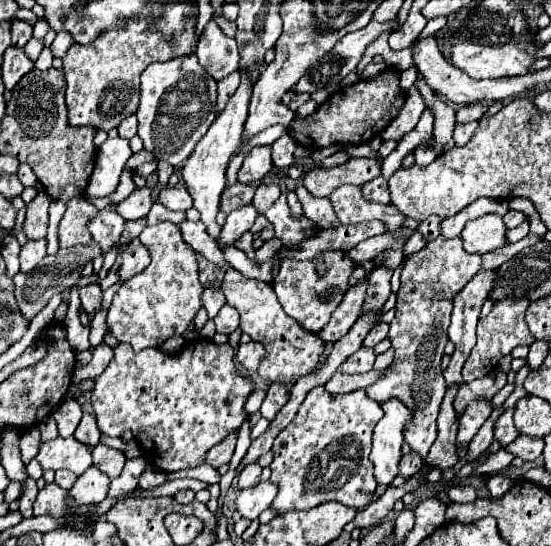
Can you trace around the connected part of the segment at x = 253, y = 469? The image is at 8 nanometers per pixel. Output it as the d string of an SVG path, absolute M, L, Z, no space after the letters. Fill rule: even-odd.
M250 463L242 469L242 473L238 475L238 487L240 489L246 489L246 487L252 487L260 481L260 473L262 473L262 467L258 463Z

